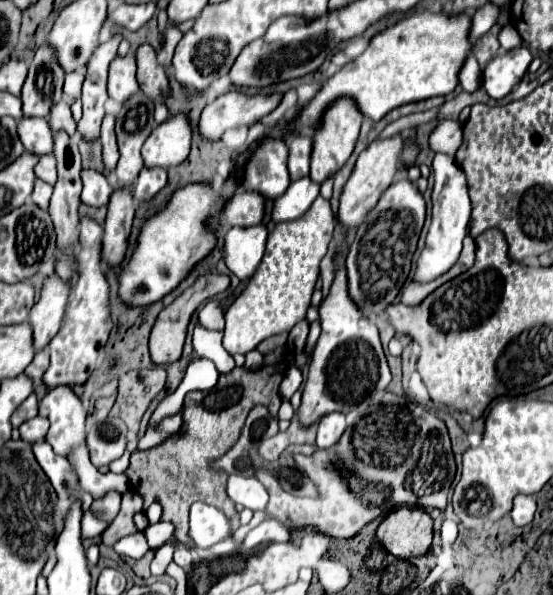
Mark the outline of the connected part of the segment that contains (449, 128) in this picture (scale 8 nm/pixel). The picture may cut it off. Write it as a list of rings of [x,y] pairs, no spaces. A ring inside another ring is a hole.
[[[439,120],[429,136],[429,148],[447,156],[455,156],[459,144],[463,142],[463,126],[457,120]]]

